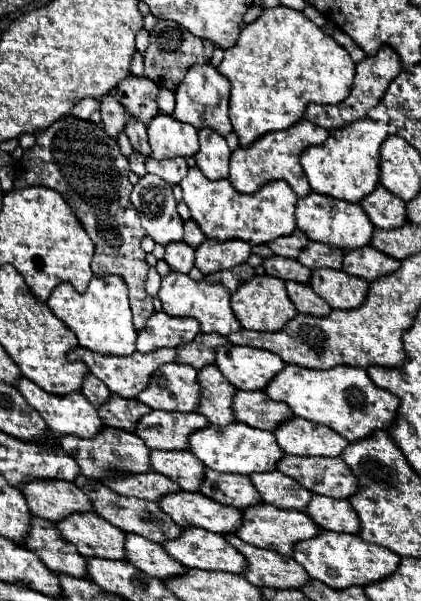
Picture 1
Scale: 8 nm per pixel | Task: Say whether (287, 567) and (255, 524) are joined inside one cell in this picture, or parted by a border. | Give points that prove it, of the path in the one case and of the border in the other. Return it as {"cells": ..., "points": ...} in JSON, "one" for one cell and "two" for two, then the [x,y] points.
{"cells":"two","points":[[235,533],[244,542],[247,542],[252,546],[257,546],[258,548],[265,548],[268,550],[275,550],[278,554],[291,556]]}

